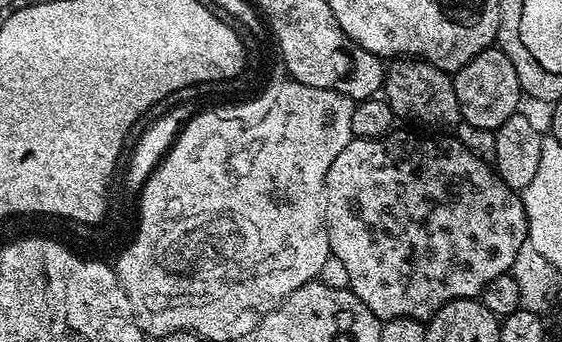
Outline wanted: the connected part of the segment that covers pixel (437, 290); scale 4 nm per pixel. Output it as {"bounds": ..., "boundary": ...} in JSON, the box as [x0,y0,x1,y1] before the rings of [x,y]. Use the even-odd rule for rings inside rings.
{"bounds":[324,131,528,322],"boundary":[[[391,131],[376,140],[360,140],[352,138],[344,150],[328,166],[326,175],[326,190],[324,193],[324,223],[330,254],[340,258],[344,270],[348,270],[349,289],[372,310],[372,314],[385,322],[392,318],[407,316],[413,320],[429,321],[444,305],[453,300],[469,300],[481,297],[484,286],[492,282],[492,278],[500,278],[511,271],[516,254],[528,244],[528,222],[524,214],[522,197],[515,189],[507,186],[498,173],[478,153],[468,150],[456,138],[450,140],[433,140],[430,136],[417,136],[414,132]]]}

